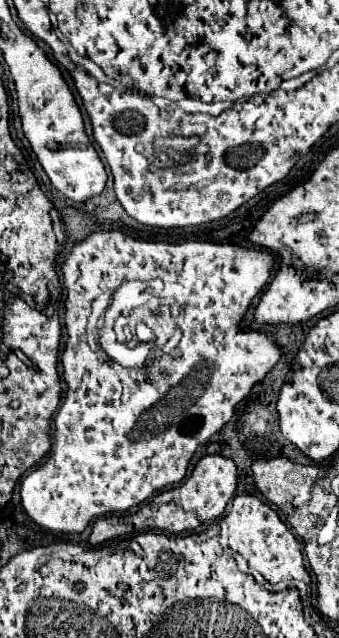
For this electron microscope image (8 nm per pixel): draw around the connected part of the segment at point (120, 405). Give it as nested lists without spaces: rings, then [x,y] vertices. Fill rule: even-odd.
[[[95,231],[71,249],[61,265],[63,283],[67,287],[67,341],[61,357],[67,393],[53,419],[55,443],[47,461],[27,473],[19,487],[21,505],[31,521],[51,531],[81,533],[97,517],[127,511],[143,503],[157,489],[183,481],[195,449],[233,417],[235,405],[249,395],[253,385],[259,383],[281,357],[281,349],[271,335],[243,327],[245,313],[259,289],[267,285],[273,265],[275,255],[267,249],[211,241],[155,242],[133,239],[121,231]],[[155,277],[165,285],[163,297],[177,299],[181,307],[175,319],[175,325],[183,333],[181,341],[169,355],[163,353],[159,359],[153,359],[157,369],[147,365],[145,373],[141,369],[125,369],[119,363],[107,363],[103,353],[91,351],[87,345],[85,325],[91,315],[91,303],[103,291],[115,289],[125,281],[151,281]]]

